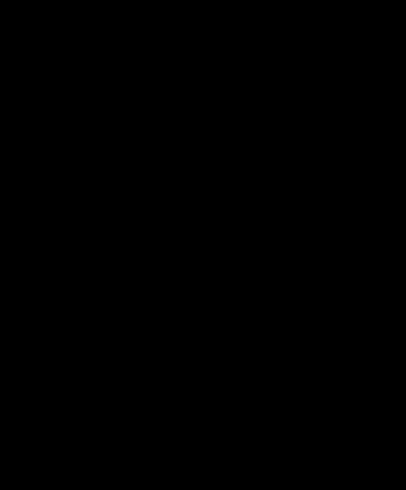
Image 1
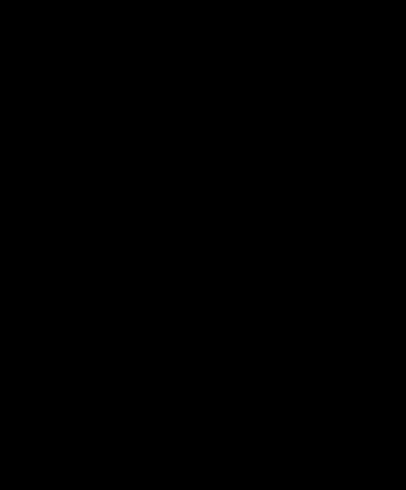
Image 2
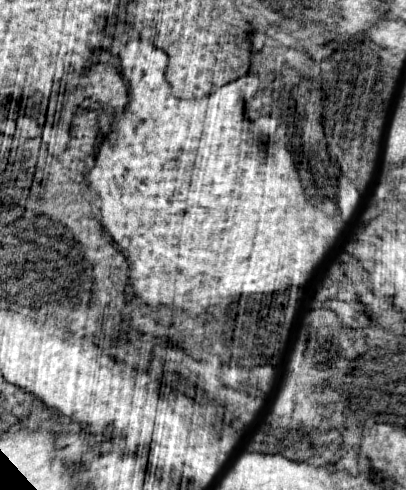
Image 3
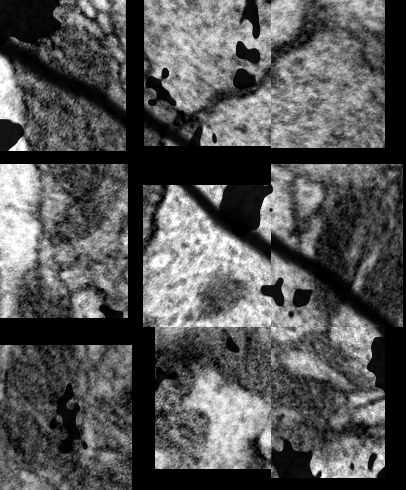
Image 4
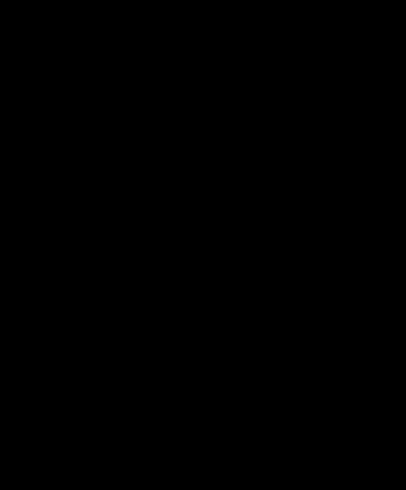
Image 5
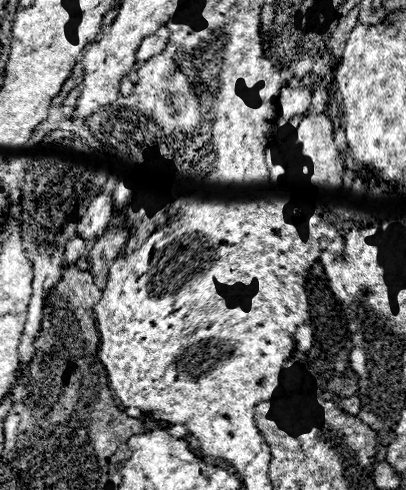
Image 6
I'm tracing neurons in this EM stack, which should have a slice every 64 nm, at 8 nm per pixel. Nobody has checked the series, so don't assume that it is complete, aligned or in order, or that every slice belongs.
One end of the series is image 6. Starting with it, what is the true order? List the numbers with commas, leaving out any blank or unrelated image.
6, 4, 3

